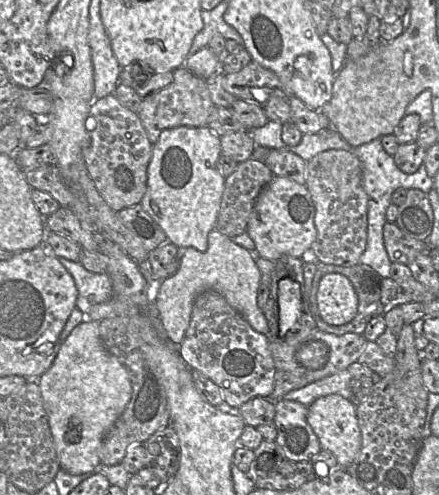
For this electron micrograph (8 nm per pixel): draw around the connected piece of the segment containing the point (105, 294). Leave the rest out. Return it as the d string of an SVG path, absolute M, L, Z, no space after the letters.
M61 257L59 260L72 275L77 286L76 308L87 314L94 305L111 299L113 287L107 273L93 273L86 270L80 262L73 262Z

